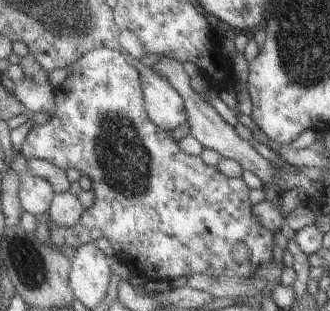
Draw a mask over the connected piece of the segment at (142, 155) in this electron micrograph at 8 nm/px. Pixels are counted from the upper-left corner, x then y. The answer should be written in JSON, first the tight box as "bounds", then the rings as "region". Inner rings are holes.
{"bounds":[19,48,273,283],"region":[[[95,48],[94,50],[84,53],[78,57],[71,65],[67,66],[67,76],[61,84],[53,87],[54,90],[54,110],[51,119],[44,124],[35,124],[27,131],[24,142],[19,149],[20,154],[27,158],[35,158],[45,160],[52,163],[58,168],[77,168],[83,175],[87,175],[90,179],[93,190],[93,203],[87,209],[84,209],[79,219],[71,226],[52,226],[48,228],[48,237],[55,245],[72,245],[74,248],[80,245],[92,242],[97,237],[105,237],[109,241],[109,245],[113,248],[114,257],[119,259],[128,269],[129,273],[142,277],[145,281],[167,280],[170,283],[177,283],[186,279],[191,274],[205,274],[207,276],[225,276],[228,278],[250,278],[259,268],[272,261],[271,246],[273,241],[273,233],[265,229],[260,223],[252,220],[251,208],[248,193],[249,189],[241,178],[228,178],[226,175],[219,173],[215,166],[205,164],[199,156],[190,156],[183,153],[171,136],[170,133],[163,129],[159,129],[148,117],[144,108],[140,85],[138,82],[138,70],[132,68],[127,62],[123,54],[117,50],[109,48]],[[235,243],[243,243],[249,251],[249,257],[246,262],[237,263],[230,256],[230,249]]]}

